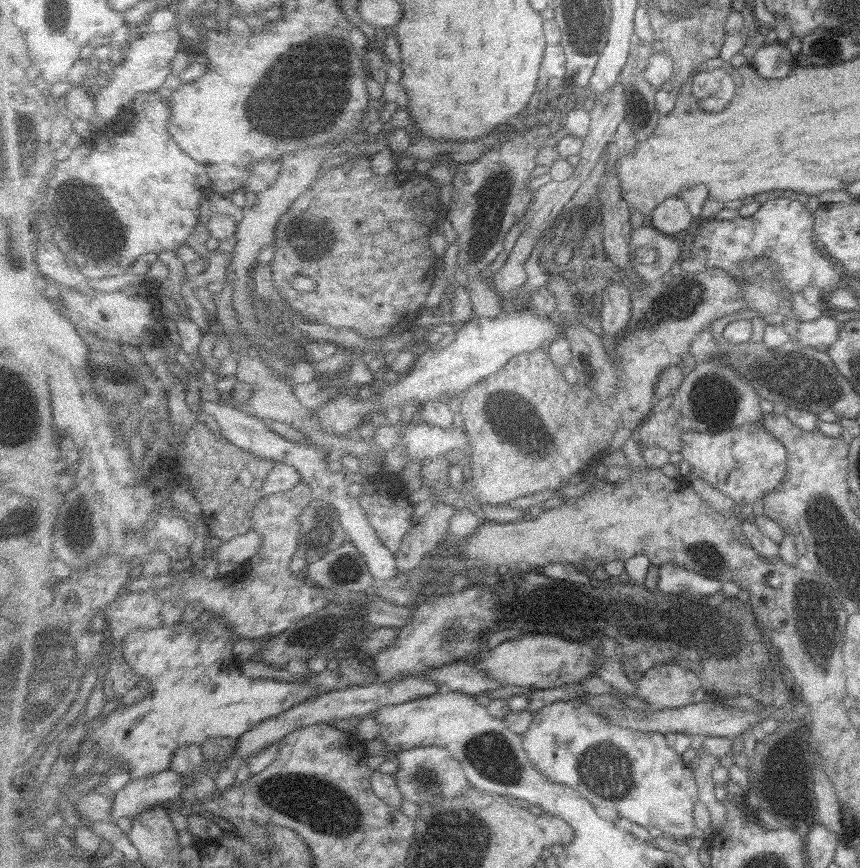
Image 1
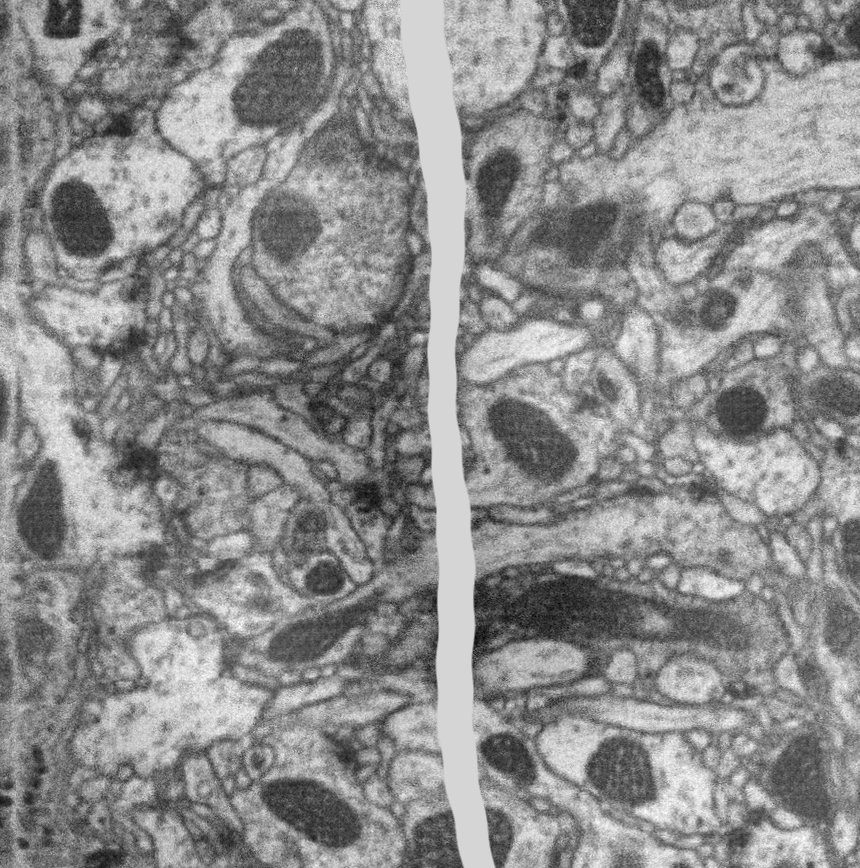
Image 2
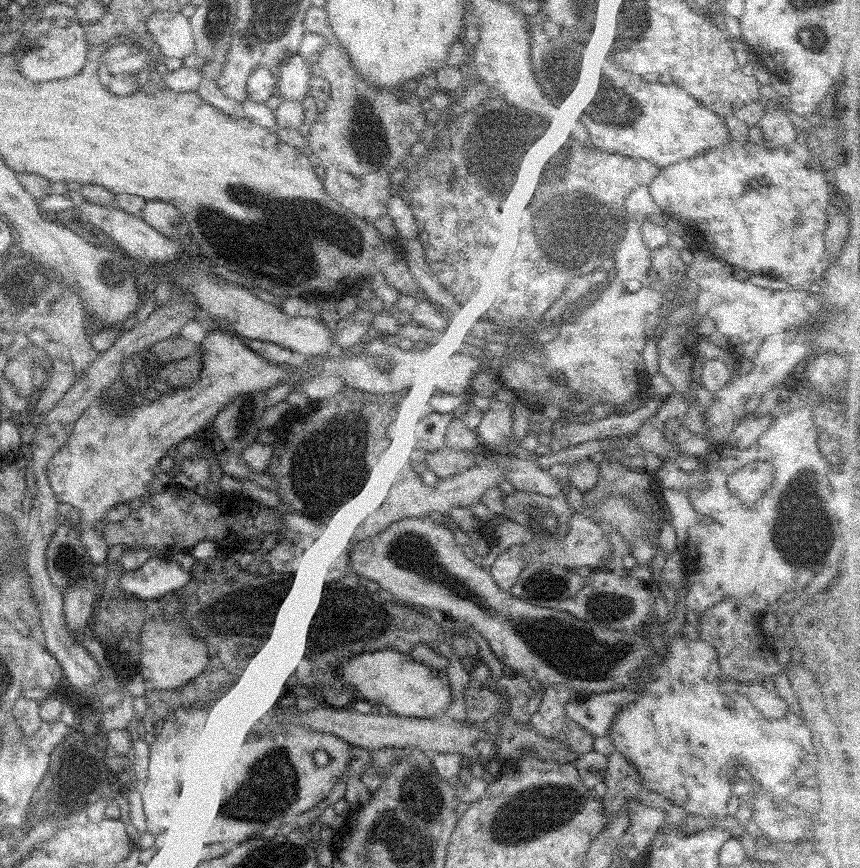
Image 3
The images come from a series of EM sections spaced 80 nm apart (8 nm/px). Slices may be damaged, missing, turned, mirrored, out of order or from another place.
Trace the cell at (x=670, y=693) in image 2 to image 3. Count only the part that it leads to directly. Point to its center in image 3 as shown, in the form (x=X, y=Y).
(x=169, y=658)

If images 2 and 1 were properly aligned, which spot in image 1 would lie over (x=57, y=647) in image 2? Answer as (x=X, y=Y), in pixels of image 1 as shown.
(x=70, y=661)

